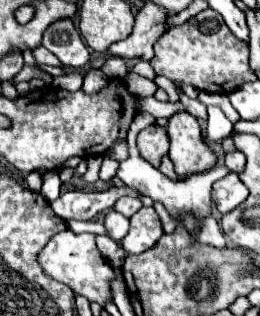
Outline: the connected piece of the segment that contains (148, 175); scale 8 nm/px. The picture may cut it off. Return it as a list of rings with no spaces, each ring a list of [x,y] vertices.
[[[138,112],[133,122],[130,125],[127,142],[130,144],[130,156],[120,162],[120,168],[116,172],[116,176],[130,188],[134,188],[136,192],[144,194],[144,196],[150,196],[152,200],[160,202],[168,214],[172,216],[174,222],[180,224],[180,214],[192,214],[194,220],[196,220],[196,226],[200,226],[202,220],[206,220],[210,214],[212,214],[212,200],[210,200],[210,192],[212,192],[212,184],[220,178],[224,178],[228,174],[228,168],[212,168],[208,172],[200,172],[200,174],[192,174],[192,176],[186,176],[182,180],[170,180],[166,178],[158,168],[154,168],[152,164],[148,164],[142,156],[138,156],[136,152],[136,138],[138,133],[147,126],[154,124],[155,118],[147,112]]]

